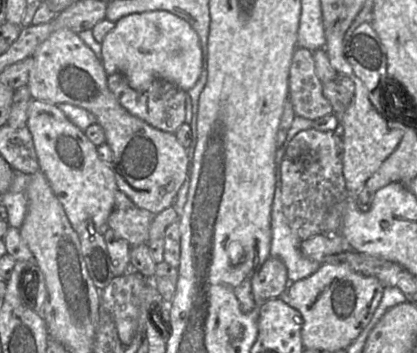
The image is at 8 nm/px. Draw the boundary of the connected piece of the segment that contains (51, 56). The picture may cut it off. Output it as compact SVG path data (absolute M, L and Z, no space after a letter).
M69 29L53 32L33 54L33 66L27 87L31 97L53 105L68 103L92 113L104 130L106 142L113 152L112 169L118 189L125 193L135 205L154 215L174 204L175 197L183 185L188 169L188 149L181 145L175 133L169 133L149 125L124 109L108 88L108 75L94 52L79 35Z

